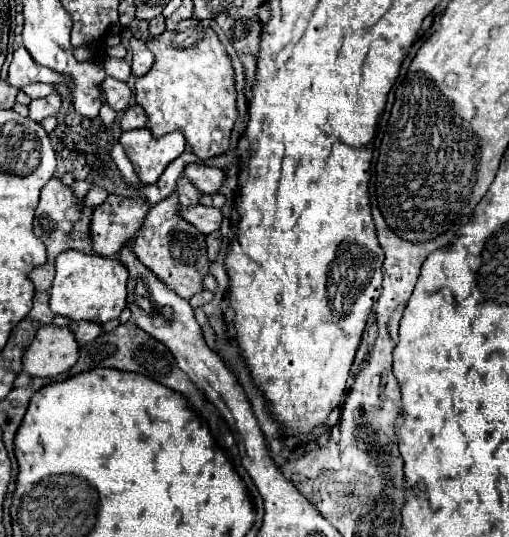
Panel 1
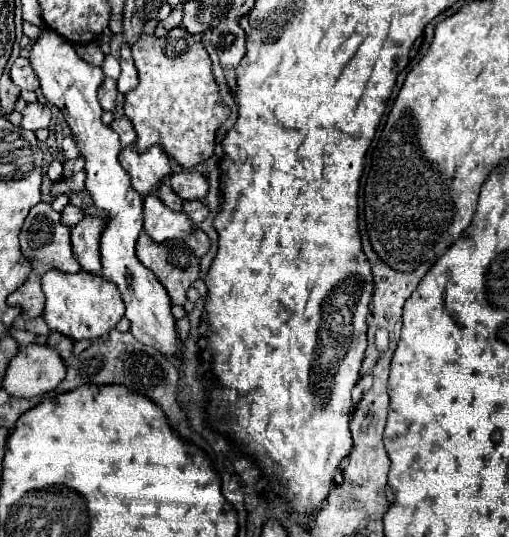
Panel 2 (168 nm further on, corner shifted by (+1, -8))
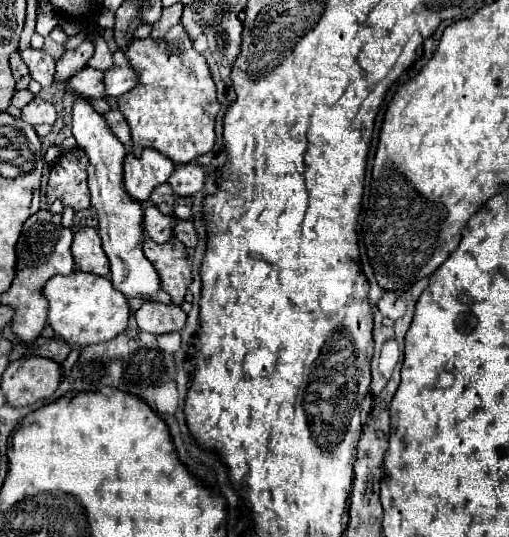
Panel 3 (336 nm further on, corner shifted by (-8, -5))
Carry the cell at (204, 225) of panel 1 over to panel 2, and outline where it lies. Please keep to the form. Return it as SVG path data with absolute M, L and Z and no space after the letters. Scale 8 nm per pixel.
M148 195L144 199L144 231L154 241L186 239L194 233L194 229L196 225L192 225L184 213L174 213L156 195Z

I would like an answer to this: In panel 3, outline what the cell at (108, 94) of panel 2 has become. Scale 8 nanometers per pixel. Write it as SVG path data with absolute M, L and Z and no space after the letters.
M85 66L83 70L79 70L77 74L73 74L67 80L67 86L79 94L83 94L85 98L103 98L105 96L105 84L103 84L103 72Z

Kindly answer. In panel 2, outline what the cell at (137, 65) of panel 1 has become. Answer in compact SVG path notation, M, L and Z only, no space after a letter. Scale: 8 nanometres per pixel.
M122 45L120 67L122 67L122 73L120 73L120 79L116 81L118 83L118 91L120 93L128 93L128 91L132 91L138 85L138 73L136 73L136 67L134 67L134 61L132 61L130 45Z

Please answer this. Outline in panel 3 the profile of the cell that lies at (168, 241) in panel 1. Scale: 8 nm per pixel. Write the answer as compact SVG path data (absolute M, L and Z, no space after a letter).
M151 238L143 240L143 254L159 274L161 290L165 290L173 304L183 304L185 292L191 284L191 258L187 248L171 238L165 244L155 244Z

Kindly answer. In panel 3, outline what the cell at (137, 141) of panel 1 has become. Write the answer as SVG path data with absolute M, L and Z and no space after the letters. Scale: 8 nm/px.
M145 148L141 156L127 154L123 162L123 186L129 196L137 202L149 200L149 194L155 186L165 184L171 172L175 170L175 164L165 158L165 154Z

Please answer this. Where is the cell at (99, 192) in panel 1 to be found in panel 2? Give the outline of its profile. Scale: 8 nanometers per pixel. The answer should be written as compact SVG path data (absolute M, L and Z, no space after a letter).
M68 205L64 211L62 211L62 223L68 225L68 227L74 227L76 223L80 223L84 219L84 211L80 207L74 207L74 205Z

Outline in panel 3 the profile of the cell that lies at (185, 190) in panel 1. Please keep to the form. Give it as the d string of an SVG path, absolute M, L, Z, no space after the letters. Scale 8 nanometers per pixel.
M161 184L161 186L157 186L157 188L153 190L149 202L151 202L153 206L157 206L163 214L171 216L171 214L173 214L173 202L175 202L175 198L177 198L177 196L173 194L173 188L171 188L169 184Z

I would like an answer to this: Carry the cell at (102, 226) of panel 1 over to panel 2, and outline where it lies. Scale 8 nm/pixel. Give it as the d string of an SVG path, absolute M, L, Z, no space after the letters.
M84 217L76 227L72 227L72 249L82 269L88 273L102 273L100 263L100 231L104 229L106 219Z

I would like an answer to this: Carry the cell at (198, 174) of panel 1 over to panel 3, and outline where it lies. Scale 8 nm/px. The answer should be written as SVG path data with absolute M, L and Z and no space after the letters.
M179 164L169 176L169 184L177 196L193 196L205 186L205 172L199 164Z

